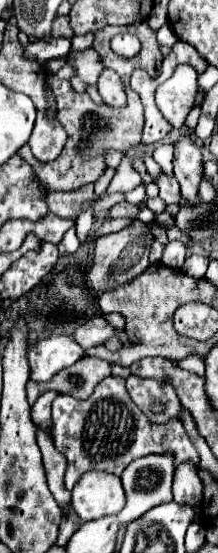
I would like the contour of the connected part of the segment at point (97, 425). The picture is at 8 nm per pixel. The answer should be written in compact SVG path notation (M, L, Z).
M106 377L96 385L94 393L86 401L74 399L70 395L58 395L52 405L52 421L54 445L68 459L64 473L66 489L72 489L86 471L96 469L122 475L122 469L128 463L152 453L172 453L174 467L180 467L184 461L190 461L196 467L200 463L198 451L194 449L184 425L178 419L170 419L164 425L150 423L130 399L126 381L122 377Z

